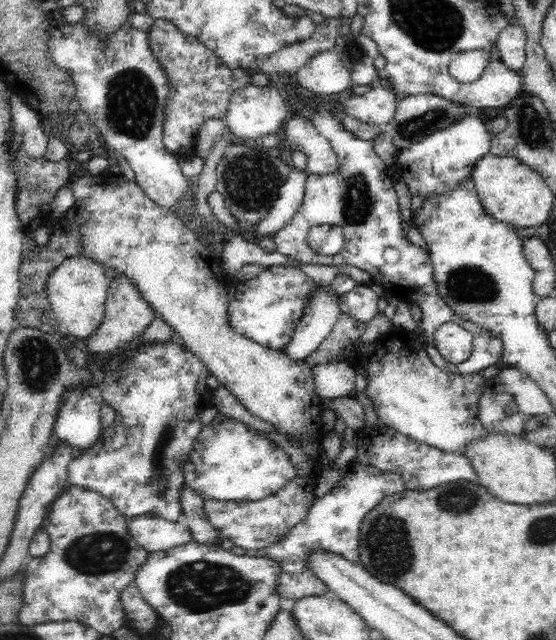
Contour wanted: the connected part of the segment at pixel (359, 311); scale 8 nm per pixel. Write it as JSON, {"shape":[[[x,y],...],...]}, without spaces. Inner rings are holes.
{"shape":[[[359,284],[351,292],[338,297],[340,313],[347,313],[353,319],[367,324],[378,312],[377,300],[379,298],[379,294],[375,293],[372,287]]]}

